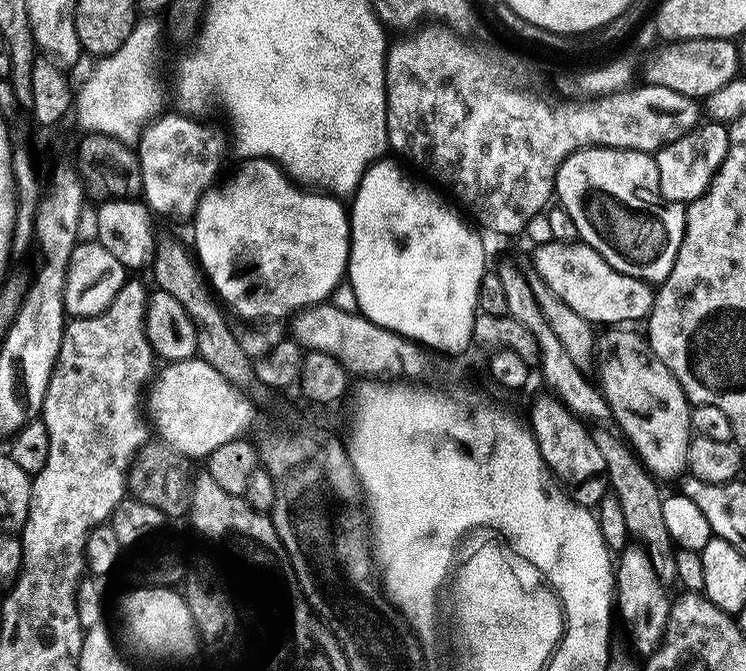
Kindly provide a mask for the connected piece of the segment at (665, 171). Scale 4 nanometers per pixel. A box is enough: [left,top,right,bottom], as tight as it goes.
[655,122,728,202]

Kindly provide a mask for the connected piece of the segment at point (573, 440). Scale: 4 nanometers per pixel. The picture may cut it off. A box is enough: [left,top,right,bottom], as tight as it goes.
[530,394,610,509]

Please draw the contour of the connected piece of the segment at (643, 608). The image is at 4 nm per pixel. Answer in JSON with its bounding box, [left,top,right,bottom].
[614,546,669,654]

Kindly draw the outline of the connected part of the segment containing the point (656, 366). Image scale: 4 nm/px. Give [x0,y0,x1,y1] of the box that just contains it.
[598,326,694,477]

